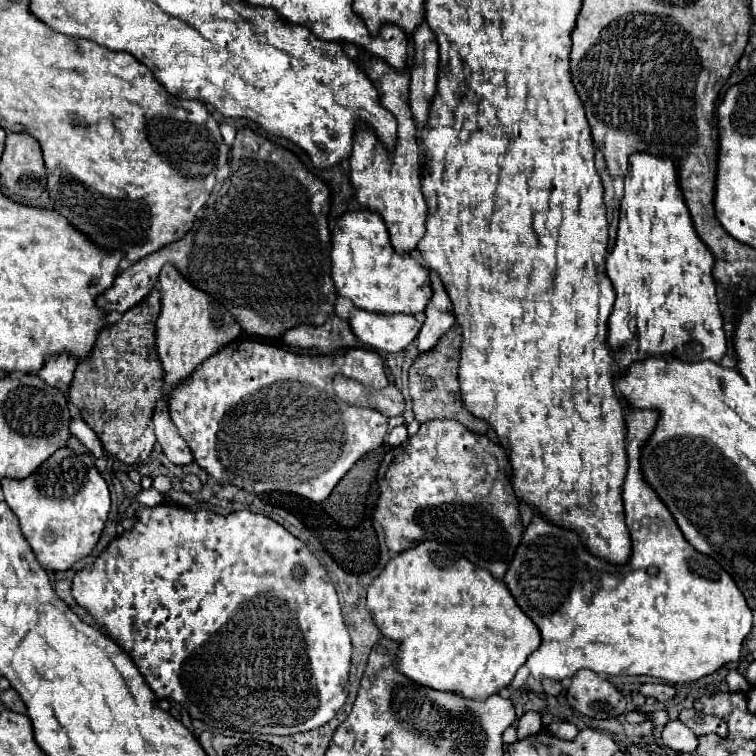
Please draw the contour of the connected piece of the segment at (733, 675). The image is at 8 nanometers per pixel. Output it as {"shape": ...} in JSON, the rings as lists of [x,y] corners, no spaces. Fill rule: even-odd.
{"shape":[[[732,670],[728,676],[726,676],[726,682],[728,682],[728,688],[730,688],[730,692],[748,694],[748,690],[750,690],[750,684],[748,684],[748,680],[746,680],[742,674],[734,672],[734,670]]]}

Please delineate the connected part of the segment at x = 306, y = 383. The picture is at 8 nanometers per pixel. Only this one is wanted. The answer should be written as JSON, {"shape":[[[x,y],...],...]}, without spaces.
{"shape":[[[234,340],[230,342],[228,346],[224,346],[220,352],[216,352],[214,356],[210,356],[206,362],[202,362],[194,374],[190,374],[190,378],[182,380],[182,384],[178,384],[170,396],[168,396],[168,412],[170,412],[170,418],[176,426],[176,430],[180,432],[180,436],[188,442],[192,454],[194,454],[194,460],[196,464],[208,472],[210,476],[214,476],[220,484],[232,484],[232,486],[238,486],[238,488],[244,488],[252,494],[262,494],[262,492],[292,492],[292,494],[298,494],[298,496],[304,496],[316,504],[320,504],[322,500],[326,500],[332,492],[332,488],[338,484],[338,480],[356,464],[358,458],[362,458],[366,452],[372,452],[376,450],[382,442],[384,442],[384,436],[388,434],[388,416],[372,410],[372,408],[356,408],[356,406],[350,406],[350,404],[344,404],[338,400],[338,396],[334,394],[334,388],[332,388],[332,378],[334,374],[344,374],[348,378],[356,378],[358,382],[362,382],[364,386],[368,388],[386,388],[388,386],[388,378],[384,374],[384,362],[382,358],[378,356],[378,352],[374,350],[364,350],[364,348],[350,348],[342,354],[326,354],[326,356],[302,356],[302,354],[294,354],[282,346],[276,346],[276,344],[268,344],[268,342],[262,342],[262,340]]]}

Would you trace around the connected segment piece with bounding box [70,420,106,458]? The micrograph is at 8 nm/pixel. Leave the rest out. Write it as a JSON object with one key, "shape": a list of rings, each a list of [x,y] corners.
{"shape":[[[72,420],[70,432],[72,432],[96,458],[104,458],[104,456],[106,456],[102,444],[100,444],[100,440],[98,440],[98,436],[92,432],[92,428],[90,428],[84,420]]]}

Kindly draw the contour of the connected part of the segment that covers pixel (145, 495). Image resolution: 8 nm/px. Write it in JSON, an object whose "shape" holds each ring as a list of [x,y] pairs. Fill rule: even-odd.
{"shape":[[[148,488],[148,490],[138,492],[136,500],[138,500],[140,504],[146,504],[146,506],[158,506],[160,502],[164,502],[164,496],[162,496],[156,488]]]}

